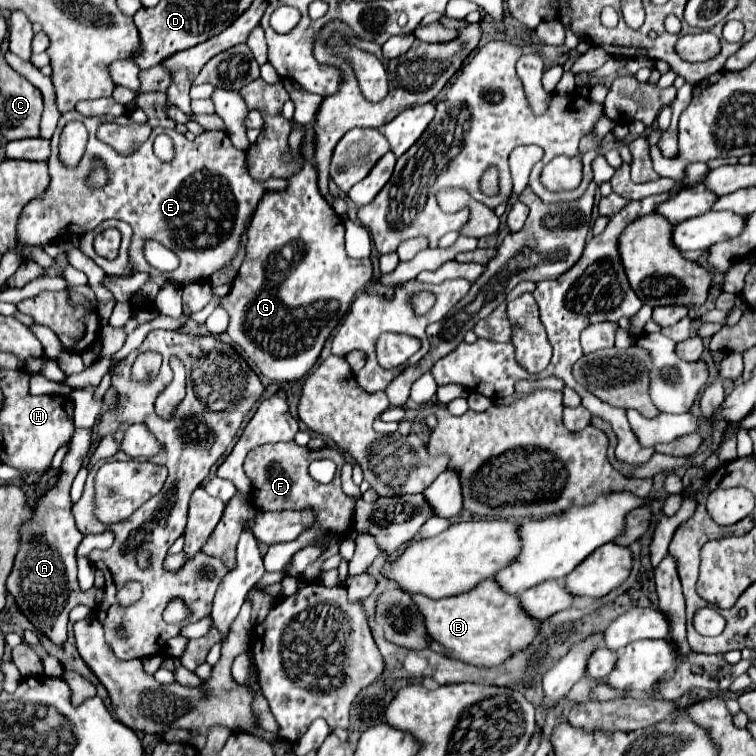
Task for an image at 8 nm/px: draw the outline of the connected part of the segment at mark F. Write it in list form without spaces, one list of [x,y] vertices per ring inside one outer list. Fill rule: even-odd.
[[[278,442],[278,444],[264,444],[246,456],[244,472],[252,480],[252,504],[256,510],[302,510],[306,506],[312,506],[318,514],[318,524],[322,526],[322,532],[318,534],[316,542],[326,546],[322,536],[326,534],[340,534],[344,536],[352,528],[352,510],[354,510],[354,498],[346,496],[340,486],[340,470],[344,466],[344,456],[338,448],[322,448],[322,450],[308,450],[298,446],[296,442]],[[318,458],[330,458],[338,464],[336,478],[330,484],[320,484],[310,478],[308,466],[312,460]]]

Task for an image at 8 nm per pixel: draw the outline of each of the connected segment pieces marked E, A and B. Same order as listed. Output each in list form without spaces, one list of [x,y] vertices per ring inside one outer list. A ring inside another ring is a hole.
[[[140,108],[132,114],[116,118],[110,114],[86,118],[76,110],[62,114],[52,136],[52,158],[48,162],[52,182],[40,198],[32,200],[24,208],[18,224],[20,240],[30,245],[47,245],[60,236],[79,236],[93,230],[104,220],[116,218],[132,226],[128,260],[134,272],[148,272],[154,276],[154,270],[142,256],[142,244],[146,238],[162,242],[180,256],[180,266],[170,274],[170,278],[174,278],[180,286],[206,280],[216,270],[223,269],[236,256],[241,234],[262,194],[284,190],[286,179],[270,178],[266,182],[254,182],[248,170],[244,170],[244,154],[232,146],[226,132],[202,132],[190,142],[176,130],[152,128],[148,140],[128,156],[118,154],[110,144],[96,138],[96,130],[102,122],[130,124],[146,120],[148,116]],[[70,120],[80,120],[88,128],[88,146],[80,164],[74,168],[68,168],[58,154],[60,134]],[[162,132],[174,140],[176,156],[172,162],[162,162],[152,152],[154,138]],[[94,156],[102,158],[108,166],[108,186],[100,190],[88,190],[88,186],[84,186],[84,176],[88,176],[90,160]]]
[[[76,428],[70,440],[70,450],[62,462],[62,476],[58,484],[48,490],[36,502],[32,522],[24,524],[20,534],[24,542],[20,542],[20,554],[16,556],[12,574],[8,576],[8,592],[16,598],[20,610],[28,616],[28,620],[40,628],[44,636],[48,636],[58,648],[64,648],[68,638],[68,614],[80,602],[96,602],[96,592],[84,592],[78,586],[76,578],[76,546],[82,540],[82,534],[74,526],[74,518],[70,512],[70,486],[82,462],[92,446],[94,430],[92,428]]]
[[[494,578],[484,580],[480,586],[476,586],[476,590],[470,590],[468,594],[440,600],[432,600],[424,594],[414,594],[412,600],[424,614],[432,640],[448,648],[452,652],[452,658],[468,664],[498,666],[506,662],[512,652],[528,648],[540,634],[540,622],[522,608],[518,596],[504,592],[504,588]]]

